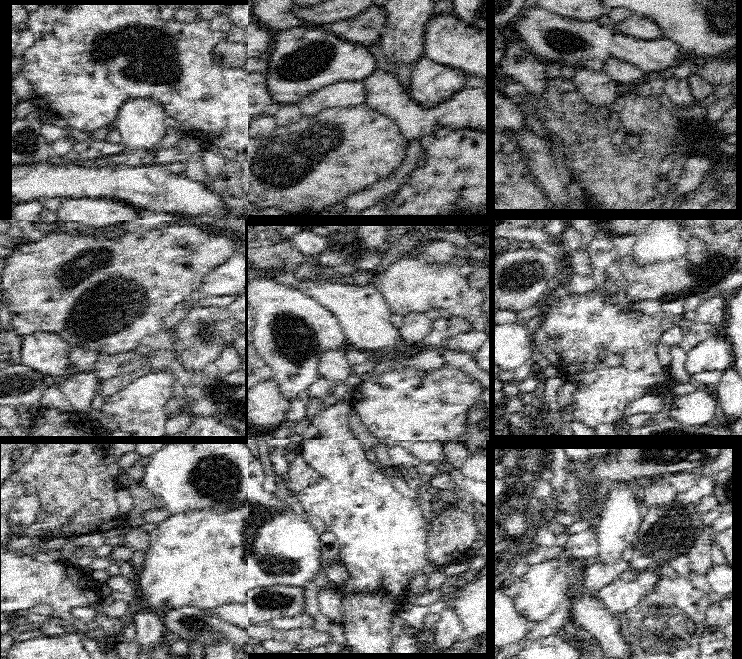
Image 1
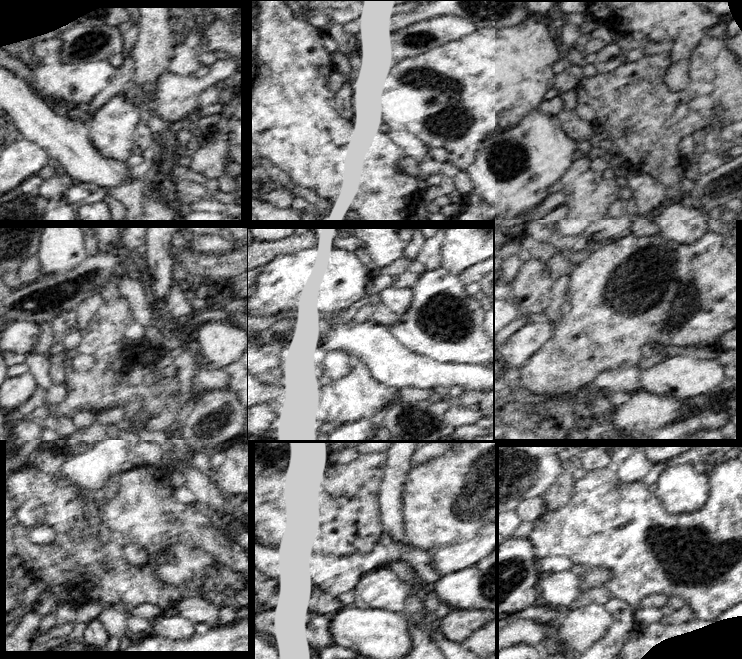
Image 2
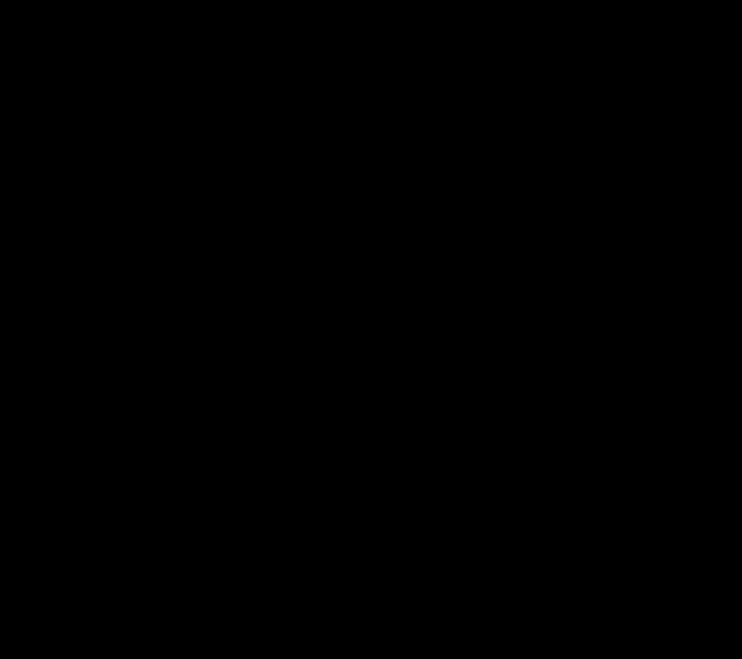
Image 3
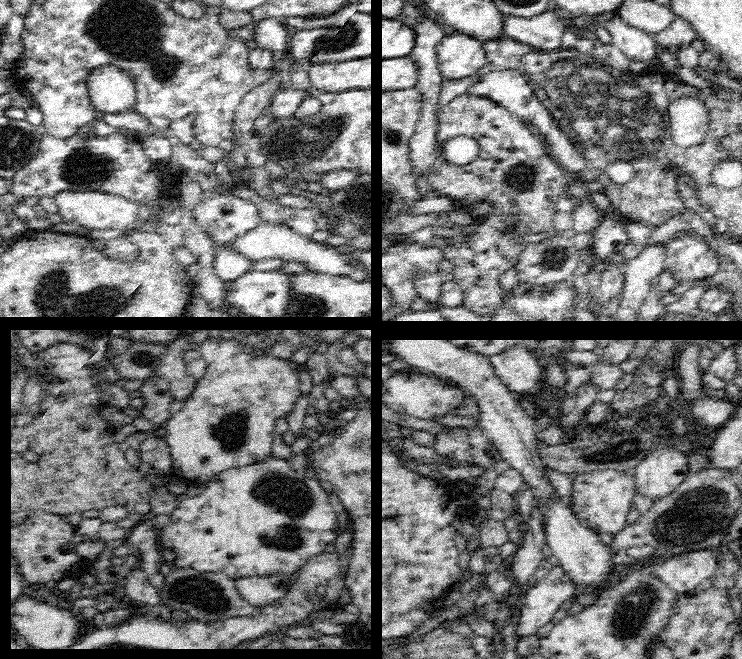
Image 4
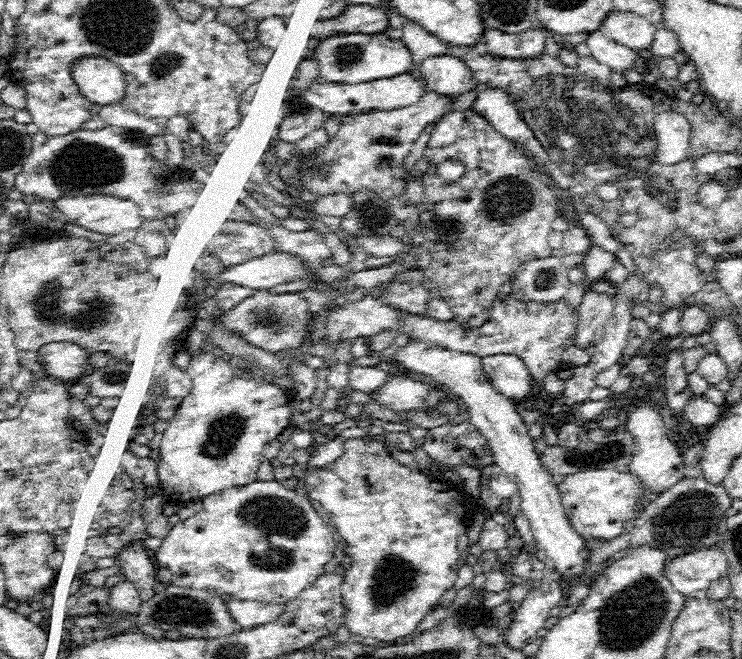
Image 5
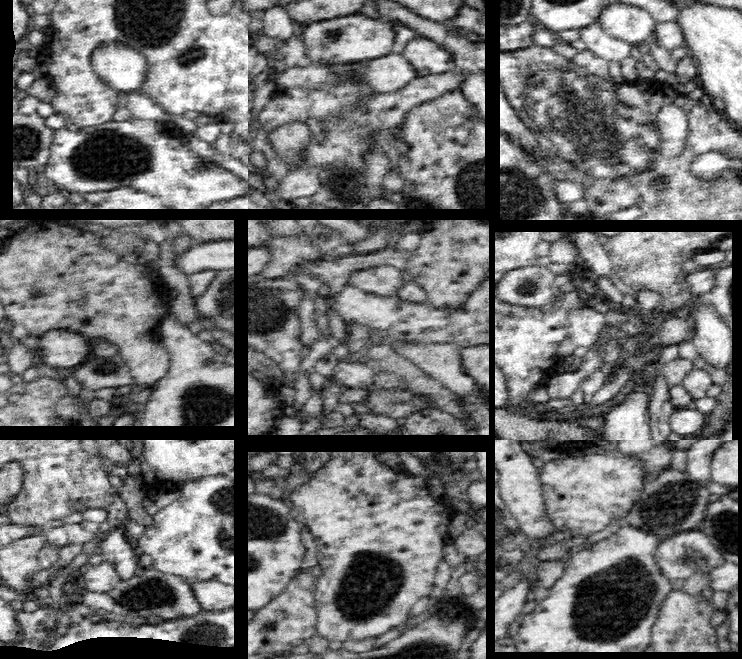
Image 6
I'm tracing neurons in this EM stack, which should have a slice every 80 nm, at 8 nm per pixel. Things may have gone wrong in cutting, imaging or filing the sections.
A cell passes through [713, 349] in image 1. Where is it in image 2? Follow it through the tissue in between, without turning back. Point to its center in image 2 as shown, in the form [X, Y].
[11, 394]

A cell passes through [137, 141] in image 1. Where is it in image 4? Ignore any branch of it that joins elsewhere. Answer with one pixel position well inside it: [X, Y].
[112, 91]

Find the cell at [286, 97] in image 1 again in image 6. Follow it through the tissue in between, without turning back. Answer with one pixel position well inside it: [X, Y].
[340, 42]

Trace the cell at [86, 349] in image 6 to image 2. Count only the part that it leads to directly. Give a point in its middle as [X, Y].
[676, 221]

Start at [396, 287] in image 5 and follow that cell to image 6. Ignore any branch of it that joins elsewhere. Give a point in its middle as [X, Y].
[380, 281]

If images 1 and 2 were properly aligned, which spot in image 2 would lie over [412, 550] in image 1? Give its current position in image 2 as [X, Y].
[263, 122]

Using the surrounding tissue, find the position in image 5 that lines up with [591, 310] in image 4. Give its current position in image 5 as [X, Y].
[580, 331]

